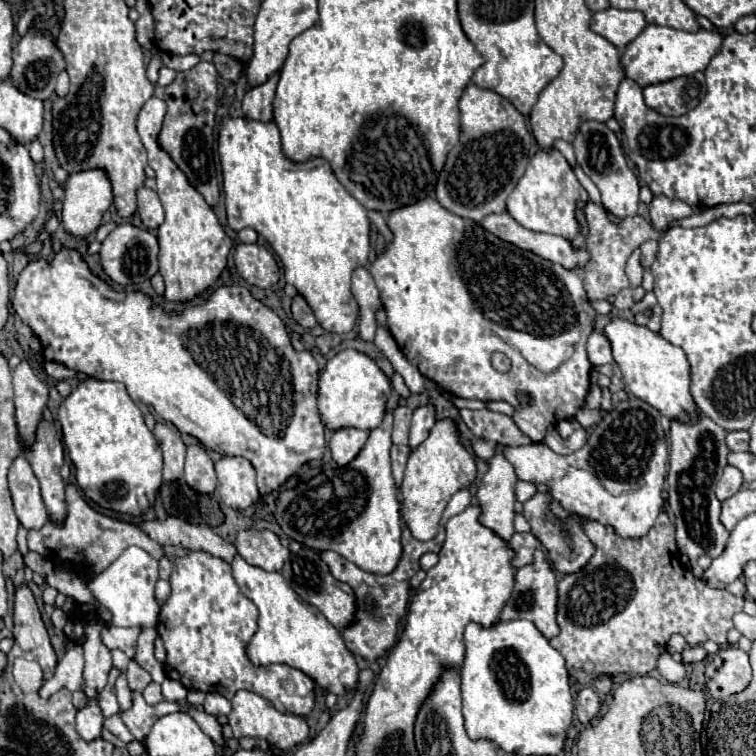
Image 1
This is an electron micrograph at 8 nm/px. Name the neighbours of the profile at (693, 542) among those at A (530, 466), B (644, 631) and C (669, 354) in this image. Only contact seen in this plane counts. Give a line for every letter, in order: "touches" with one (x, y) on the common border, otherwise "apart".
A: touches (668, 461)
B: touches (674, 526)
C: touches (686, 420)

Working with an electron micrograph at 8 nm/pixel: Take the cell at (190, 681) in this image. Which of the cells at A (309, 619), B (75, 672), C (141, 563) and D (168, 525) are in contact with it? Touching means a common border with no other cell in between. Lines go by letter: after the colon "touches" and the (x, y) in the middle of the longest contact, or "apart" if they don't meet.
A: touches (256, 630)
B: apart
C: touches (158, 617)
D: touches (210, 554)

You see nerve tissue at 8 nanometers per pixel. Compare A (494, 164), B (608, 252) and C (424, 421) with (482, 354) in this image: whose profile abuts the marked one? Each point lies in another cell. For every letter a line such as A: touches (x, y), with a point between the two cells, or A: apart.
A: touches (454, 212)
B: touches (583, 285)
C: apart

